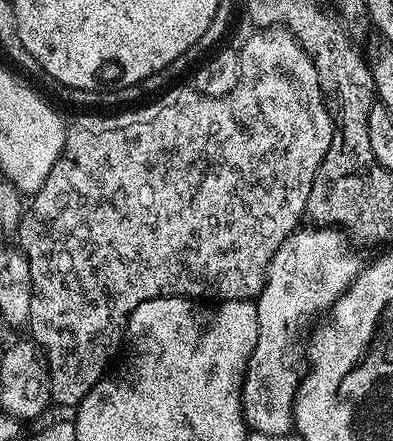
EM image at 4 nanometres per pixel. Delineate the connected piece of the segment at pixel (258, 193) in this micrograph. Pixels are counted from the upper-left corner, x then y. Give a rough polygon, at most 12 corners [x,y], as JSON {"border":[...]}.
{"border":[[283,29],[67,124],[30,335],[79,407],[142,301],[255,300],[332,144]]}

